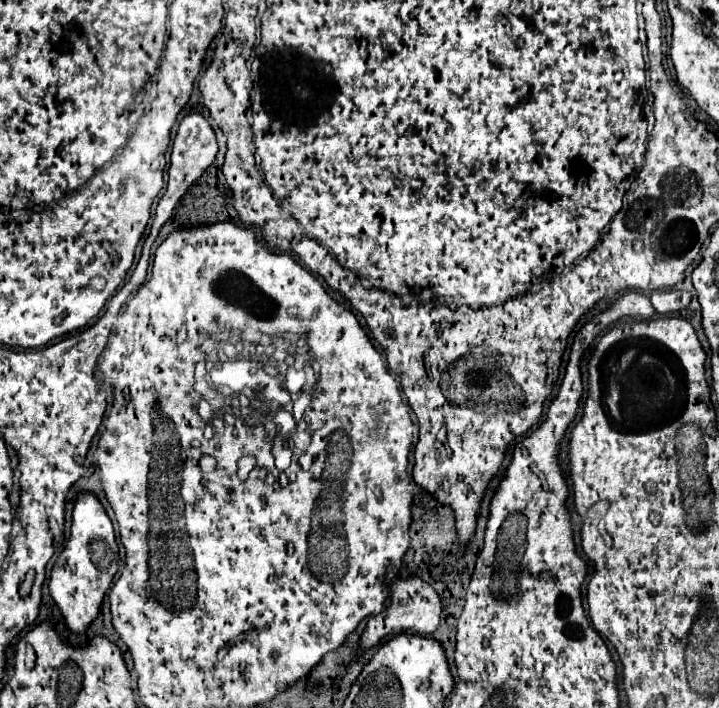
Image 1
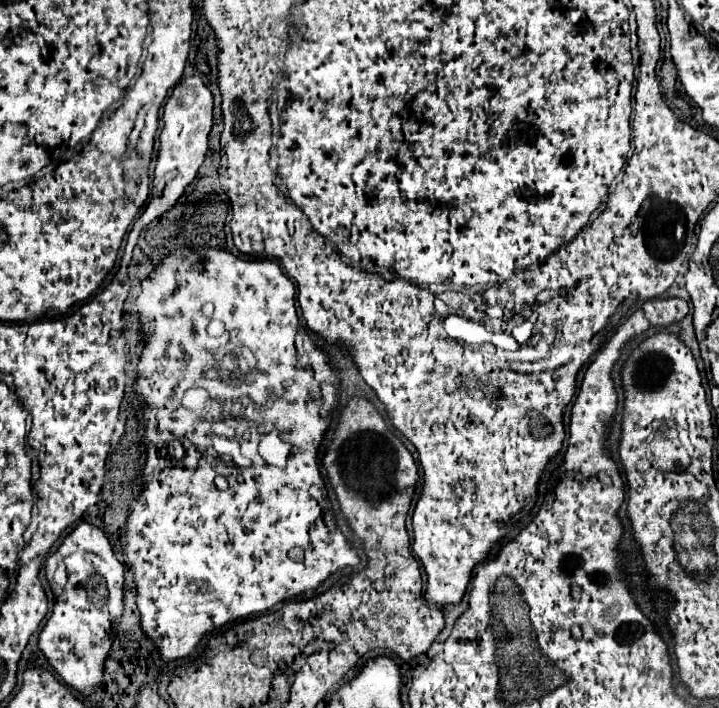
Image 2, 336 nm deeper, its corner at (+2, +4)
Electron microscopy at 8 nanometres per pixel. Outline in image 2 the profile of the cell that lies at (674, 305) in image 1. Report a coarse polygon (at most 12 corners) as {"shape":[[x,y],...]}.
{"shape":[[655,298],[643,304],[653,326],[683,320],[689,306],[681,298]]}

